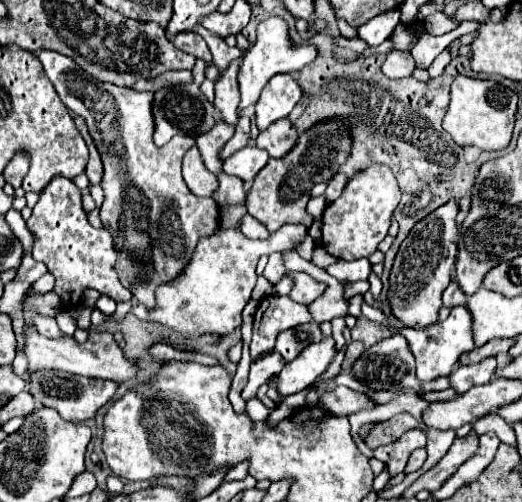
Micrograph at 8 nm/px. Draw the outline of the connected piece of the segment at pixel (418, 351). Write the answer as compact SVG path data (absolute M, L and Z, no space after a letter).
M368 303L362 305L362 315L370 321L376 321L388 329L394 329L394 333L400 333L406 337L410 351L416 357L416 375L420 381L430 381L440 375L448 375L454 365L458 363L458 357L470 349L474 349L474 335L472 335L472 321L470 321L470 309L466 305L456 305L450 309L450 315L446 321L434 323L430 327L390 327L388 317L378 307L370 307Z

